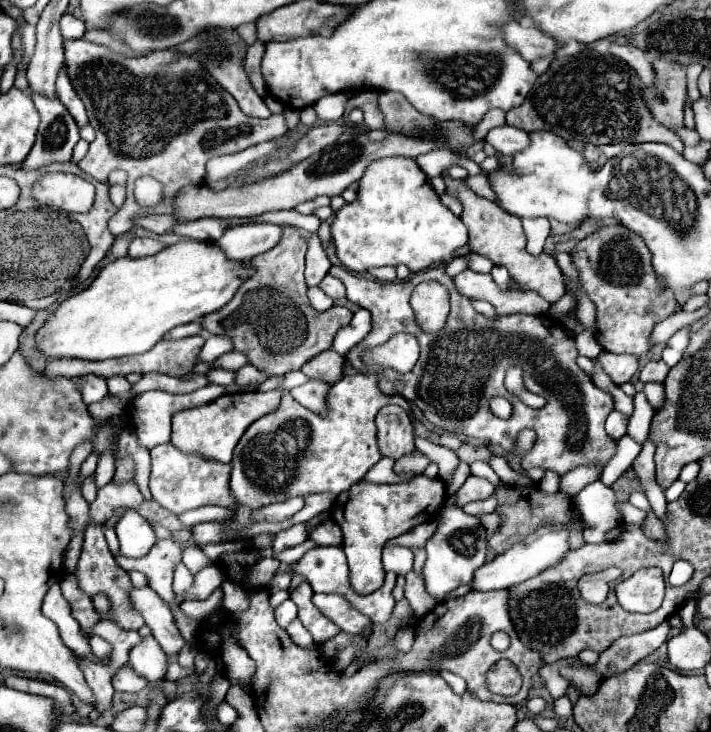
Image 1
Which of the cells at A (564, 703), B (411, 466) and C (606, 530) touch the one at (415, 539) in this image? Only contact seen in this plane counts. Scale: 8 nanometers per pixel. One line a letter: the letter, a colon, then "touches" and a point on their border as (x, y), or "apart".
A: apart
B: apart
C: apart

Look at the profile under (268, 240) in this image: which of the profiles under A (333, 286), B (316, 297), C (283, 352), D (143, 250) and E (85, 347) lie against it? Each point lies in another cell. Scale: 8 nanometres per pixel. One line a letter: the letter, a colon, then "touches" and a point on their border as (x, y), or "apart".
A: apart
B: apart
C: touches (270, 248)
D: apart
E: touches (228, 256)

